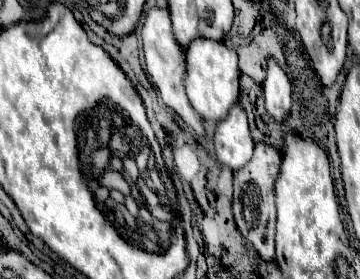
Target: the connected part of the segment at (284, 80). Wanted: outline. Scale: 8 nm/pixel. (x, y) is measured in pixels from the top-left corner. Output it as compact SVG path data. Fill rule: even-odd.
M270 59L268 63L268 75L262 83L262 91L268 115L280 123L286 121L292 105L292 85L284 69L274 59Z

